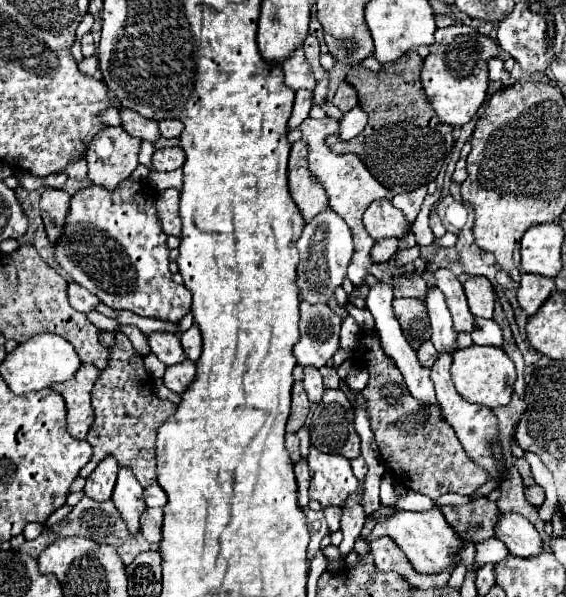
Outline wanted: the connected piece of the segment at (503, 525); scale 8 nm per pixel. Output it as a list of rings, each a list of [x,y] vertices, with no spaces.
[[[507,512],[499,514],[497,526],[495,526],[495,538],[501,540],[511,554],[531,558],[537,556],[543,548],[541,536],[535,530],[535,526],[521,514]]]

